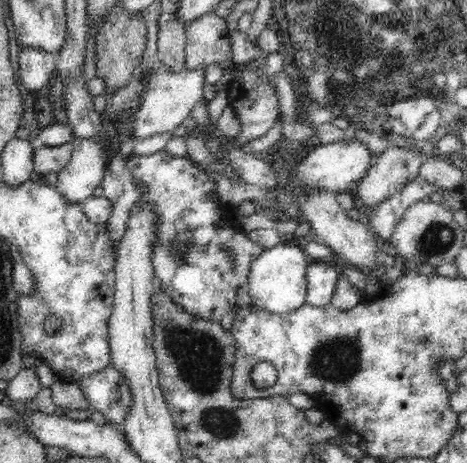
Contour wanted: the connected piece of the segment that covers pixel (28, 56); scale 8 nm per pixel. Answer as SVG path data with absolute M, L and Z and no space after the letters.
M20 47L18 54L21 70L19 82L31 92L39 92L54 77L57 56L31 47Z

